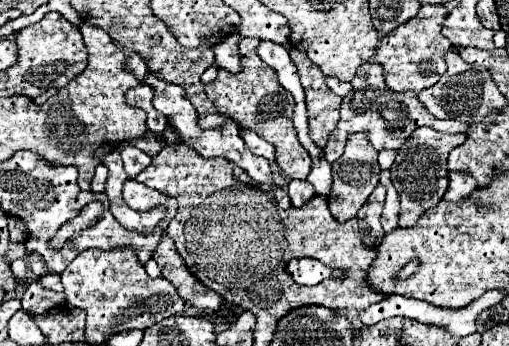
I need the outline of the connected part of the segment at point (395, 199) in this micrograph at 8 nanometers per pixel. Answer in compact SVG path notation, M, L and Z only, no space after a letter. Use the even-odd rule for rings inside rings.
M383 170L381 172L381 184L387 188L387 198L385 198L385 206L383 206L383 214L381 214L381 224L385 232L391 232L398 227L398 215L400 212L399 193L395 190L389 172Z

